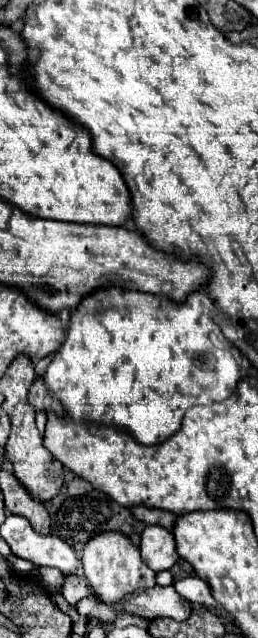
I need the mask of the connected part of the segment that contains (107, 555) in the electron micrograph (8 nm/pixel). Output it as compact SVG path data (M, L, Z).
M112 532L112 534L98 534L92 538L92 542L86 542L82 550L82 566L84 576L92 588L92 592L106 604L120 602L126 594L132 594L136 590L152 588L156 584L156 572L148 570L148 566L140 558L138 546L130 542L126 534Z

